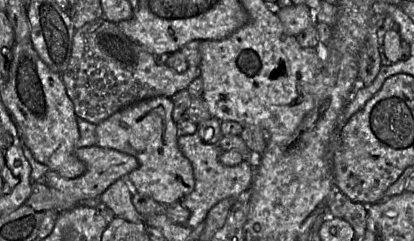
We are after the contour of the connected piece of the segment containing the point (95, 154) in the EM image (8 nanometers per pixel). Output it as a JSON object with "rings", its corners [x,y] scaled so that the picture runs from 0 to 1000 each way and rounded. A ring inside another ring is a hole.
{"rings":[[[234,602],[186,614],[184,647],[208,685],[208,710],[200,726],[164,743],[145,730],[133,710],[116,705],[106,726],[104,759],[121,780],[179,817],[186,834],[239,817],[268,763],[307,730],[336,685],[333,664],[319,643]]]}

